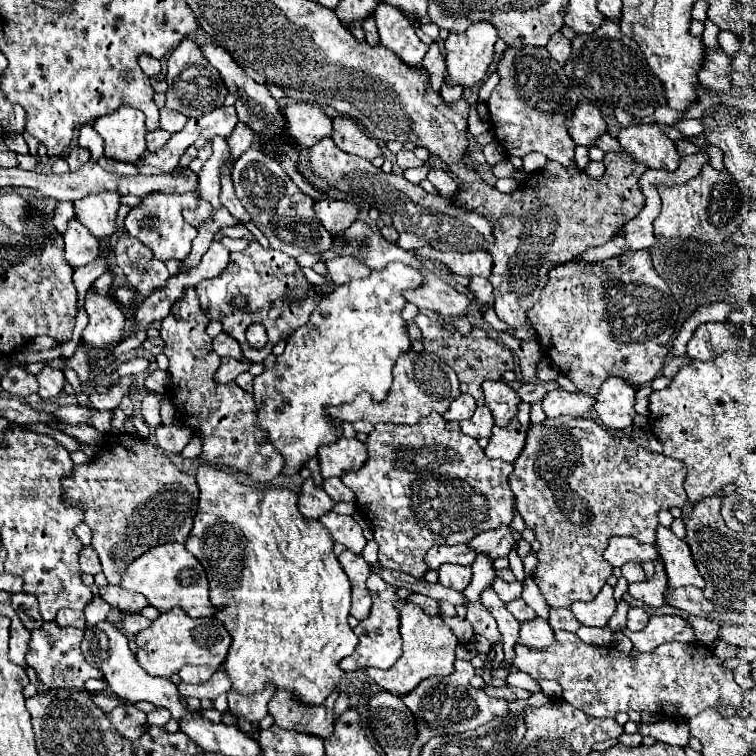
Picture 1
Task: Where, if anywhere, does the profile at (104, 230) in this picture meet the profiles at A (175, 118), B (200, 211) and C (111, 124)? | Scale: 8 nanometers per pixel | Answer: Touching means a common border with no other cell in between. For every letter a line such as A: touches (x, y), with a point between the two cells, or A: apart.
A: apart
B: apart
C: apart

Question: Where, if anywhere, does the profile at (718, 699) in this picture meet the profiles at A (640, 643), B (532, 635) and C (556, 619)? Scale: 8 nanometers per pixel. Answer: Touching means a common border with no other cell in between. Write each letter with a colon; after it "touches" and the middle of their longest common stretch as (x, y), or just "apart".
A: touches (663, 643)
B: touches (536, 646)
C: touches (564, 630)

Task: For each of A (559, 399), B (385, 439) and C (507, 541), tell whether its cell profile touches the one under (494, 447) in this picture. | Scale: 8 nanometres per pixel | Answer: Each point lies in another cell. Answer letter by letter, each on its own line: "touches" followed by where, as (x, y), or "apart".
A: apart
B: touches (496, 459)
C: apart

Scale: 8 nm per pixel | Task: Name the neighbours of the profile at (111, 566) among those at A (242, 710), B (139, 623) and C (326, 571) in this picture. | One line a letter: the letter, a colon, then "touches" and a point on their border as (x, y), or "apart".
A: apart
B: apart
C: touches (195, 509)

